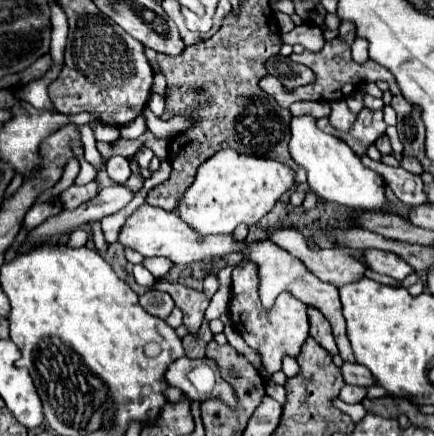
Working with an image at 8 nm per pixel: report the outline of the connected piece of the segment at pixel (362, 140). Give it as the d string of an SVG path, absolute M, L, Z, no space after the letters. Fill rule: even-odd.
M363 108L357 114L353 128L347 134L339 134L339 138L345 140L357 156L363 156L363 154L367 154L367 148L385 134L385 128L387 128L387 124L383 122L381 110L373 112L369 108Z

